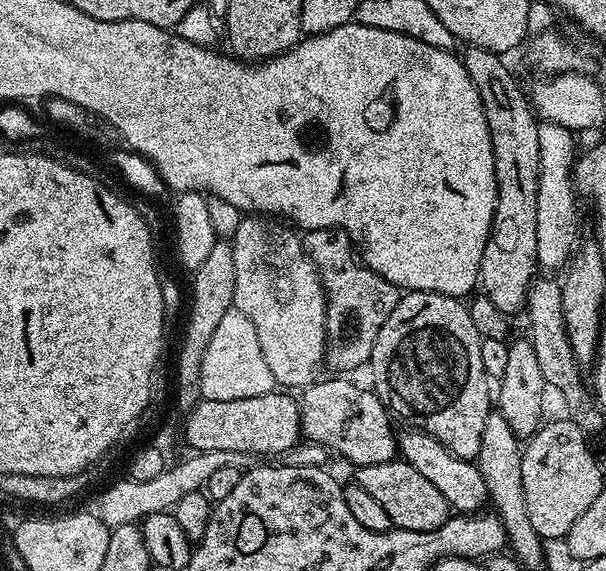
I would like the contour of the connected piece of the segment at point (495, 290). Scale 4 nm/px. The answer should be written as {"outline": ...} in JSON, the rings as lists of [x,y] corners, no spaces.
{"outline":[[[467,46],[463,50],[462,60],[466,67],[466,75],[474,83],[478,95],[482,99],[482,111],[486,115],[486,127],[490,131],[490,143],[494,151],[494,171],[496,172],[496,206],[492,220],[492,234],[488,237],[486,247],[482,251],[480,264],[479,288],[483,296],[498,307],[506,315],[513,315],[525,308],[528,299],[528,289],[538,273],[536,256],[538,242],[534,239],[534,226],[538,223],[538,171],[540,156],[538,155],[538,120],[527,92],[520,90],[514,74],[508,70],[508,65],[501,54],[483,49],[482,47]]]}

